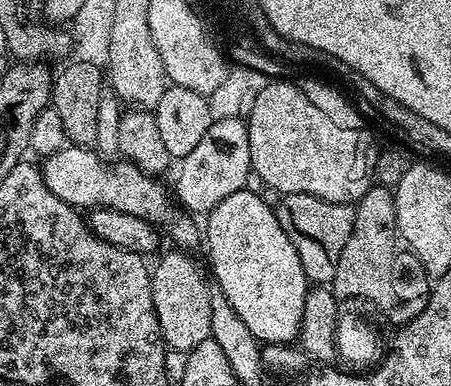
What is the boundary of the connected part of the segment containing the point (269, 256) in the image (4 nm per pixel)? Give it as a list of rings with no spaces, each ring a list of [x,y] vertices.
[[[252,189],[223,197],[204,220],[203,247],[209,250],[216,287],[231,301],[231,309],[239,313],[253,336],[262,344],[292,344],[301,333],[303,305],[311,284],[291,237],[279,225],[276,210]]]

